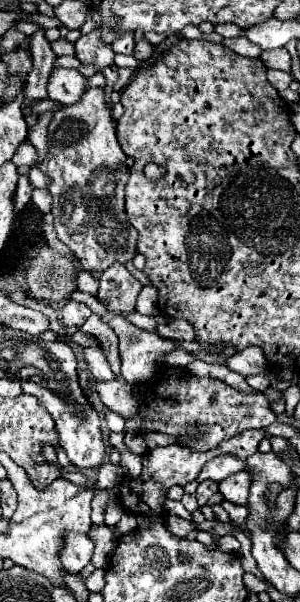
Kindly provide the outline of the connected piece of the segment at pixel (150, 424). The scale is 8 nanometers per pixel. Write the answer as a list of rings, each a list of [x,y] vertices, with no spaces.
[[[162,367],[144,387],[138,387],[138,415],[126,419],[124,431],[160,431],[176,437],[182,447],[210,451],[224,439],[246,429],[264,429],[274,421],[276,415],[264,393],[244,395],[216,377],[188,375],[186,367]]]

